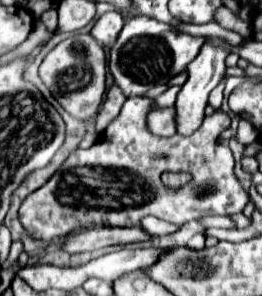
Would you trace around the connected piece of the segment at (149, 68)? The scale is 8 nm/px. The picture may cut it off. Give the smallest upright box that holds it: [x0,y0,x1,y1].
[108,17,200,95]

